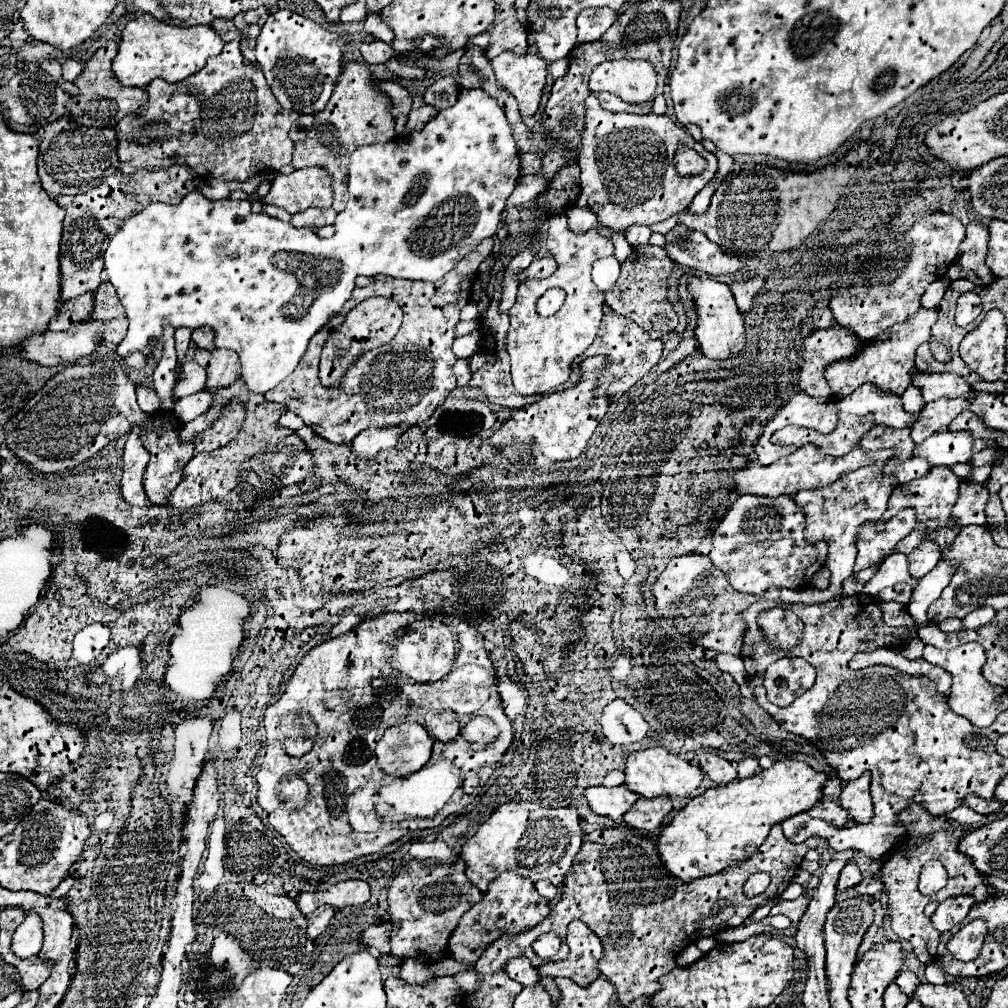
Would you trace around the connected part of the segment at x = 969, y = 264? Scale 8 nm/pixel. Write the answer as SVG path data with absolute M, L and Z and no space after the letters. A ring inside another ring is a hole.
M971 221L967 225L967 237L959 245L959 255L955 259L955 265L961 269L969 269L977 275L981 287L987 287L993 283L995 275L985 265L987 257L987 243L989 243L989 229L979 223Z

